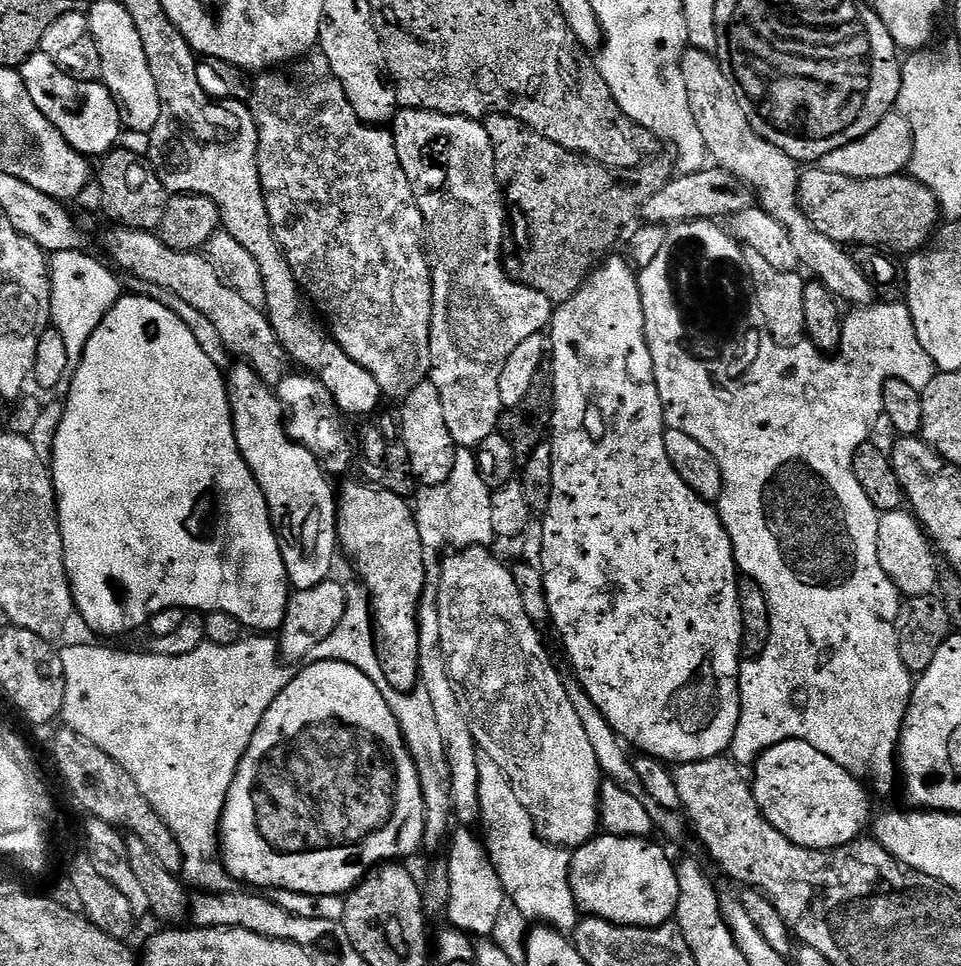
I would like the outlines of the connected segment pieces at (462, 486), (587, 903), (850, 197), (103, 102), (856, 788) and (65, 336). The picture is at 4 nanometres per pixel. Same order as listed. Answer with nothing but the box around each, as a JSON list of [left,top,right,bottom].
[[414,451,497,553],[572,835,680,928],[796,166,942,254],[19,50,122,158],[751,740,873,852],[51,250,120,365]]

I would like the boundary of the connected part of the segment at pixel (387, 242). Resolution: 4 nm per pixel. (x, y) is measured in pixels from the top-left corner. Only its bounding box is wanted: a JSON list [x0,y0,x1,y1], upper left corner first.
[254,80,432,402]

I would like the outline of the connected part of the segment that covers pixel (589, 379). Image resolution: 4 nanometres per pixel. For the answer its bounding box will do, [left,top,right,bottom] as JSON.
[542,254,744,764]

